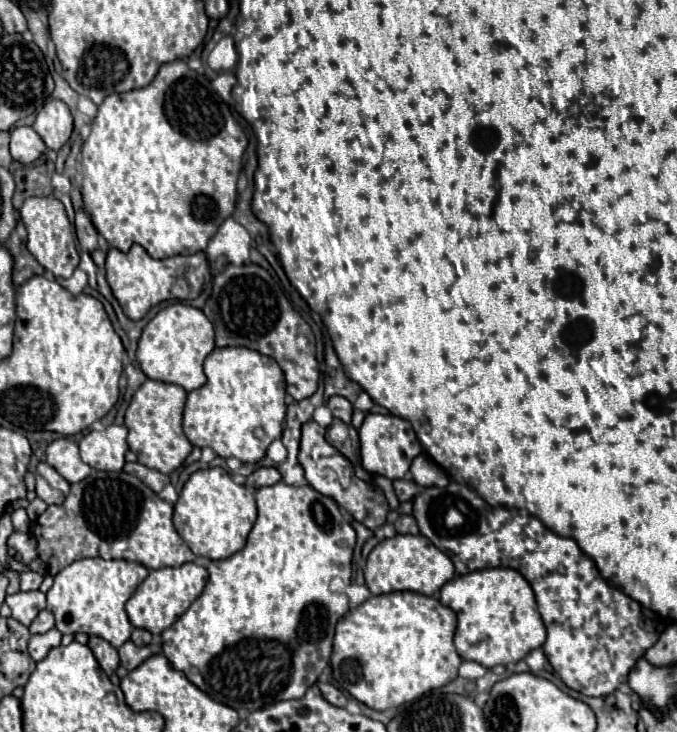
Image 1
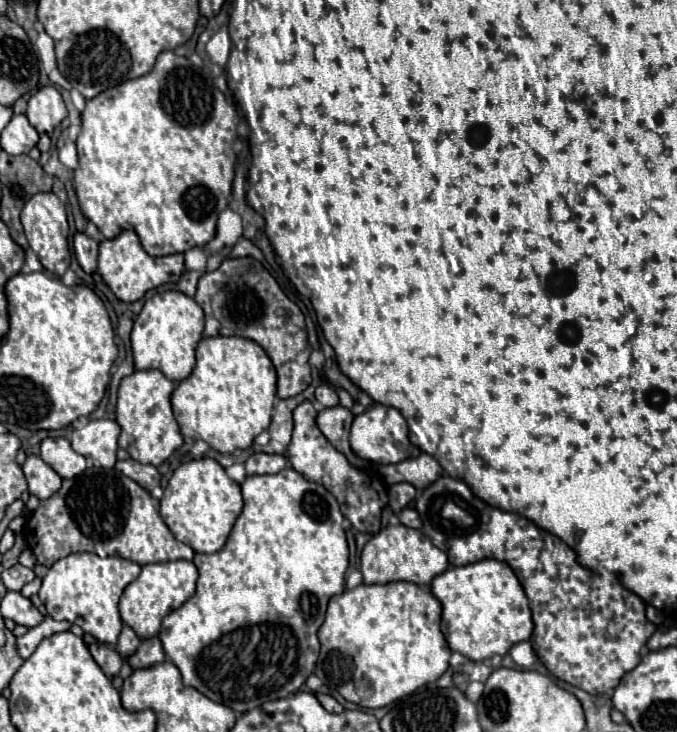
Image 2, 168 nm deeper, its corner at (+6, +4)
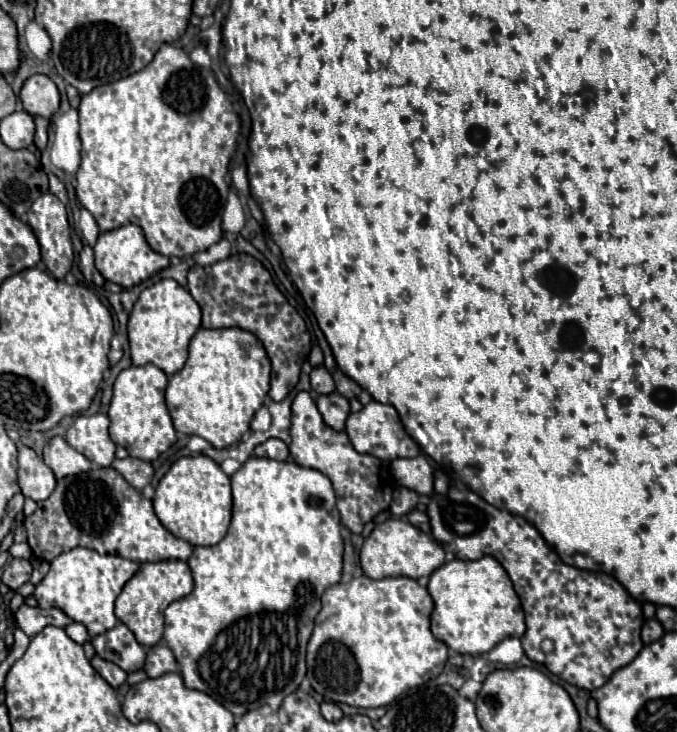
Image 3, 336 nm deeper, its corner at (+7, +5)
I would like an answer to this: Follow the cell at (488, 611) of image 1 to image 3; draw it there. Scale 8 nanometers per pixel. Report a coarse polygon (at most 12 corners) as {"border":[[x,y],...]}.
{"border":[[493,556],[429,576],[431,632],[459,654],[525,634]]}

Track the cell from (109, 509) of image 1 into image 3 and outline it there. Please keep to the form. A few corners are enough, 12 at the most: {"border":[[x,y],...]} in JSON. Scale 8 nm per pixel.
{"border":[[117,470],[57,482],[25,518],[51,562],[83,546],[133,562],[189,560]]}

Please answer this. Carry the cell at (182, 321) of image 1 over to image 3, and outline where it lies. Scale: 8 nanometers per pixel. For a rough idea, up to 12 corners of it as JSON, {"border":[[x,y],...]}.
{"border":[[171,278],[129,314],[133,364],[167,376],[187,360],[201,308]]}

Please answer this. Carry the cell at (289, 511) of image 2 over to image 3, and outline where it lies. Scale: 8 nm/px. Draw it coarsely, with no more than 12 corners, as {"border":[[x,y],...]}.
{"border":[[251,456],[165,608],[187,688],[279,708],[343,538],[325,474]]}

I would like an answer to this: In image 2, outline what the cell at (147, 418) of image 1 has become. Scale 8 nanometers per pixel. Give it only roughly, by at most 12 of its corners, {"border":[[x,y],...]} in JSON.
{"border":[[156,369],[122,379],[118,445],[160,467],[184,443]]}

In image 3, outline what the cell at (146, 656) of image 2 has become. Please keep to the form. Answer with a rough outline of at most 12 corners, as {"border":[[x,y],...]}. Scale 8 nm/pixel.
{"border":[[157,644],[147,652],[145,672],[159,678],[179,672],[167,646]]}

